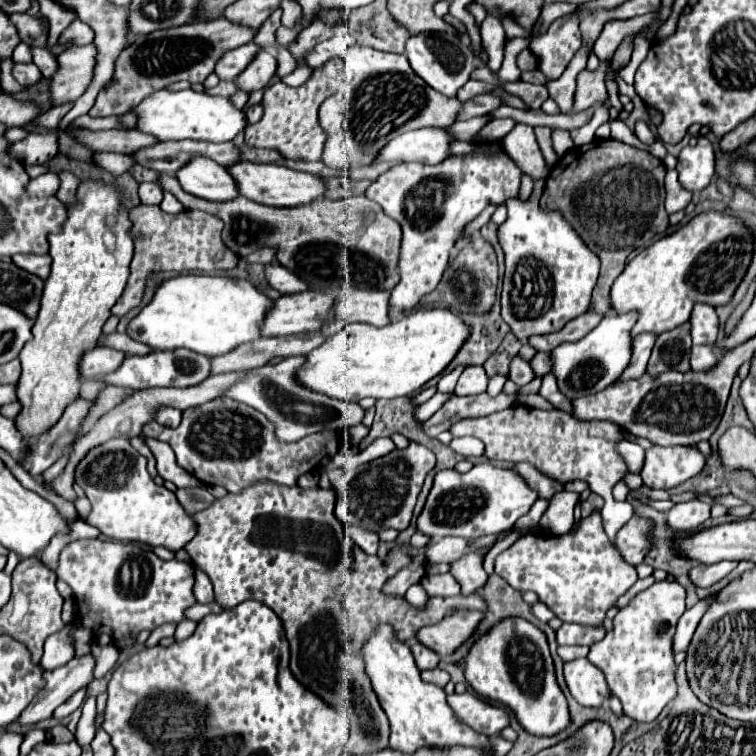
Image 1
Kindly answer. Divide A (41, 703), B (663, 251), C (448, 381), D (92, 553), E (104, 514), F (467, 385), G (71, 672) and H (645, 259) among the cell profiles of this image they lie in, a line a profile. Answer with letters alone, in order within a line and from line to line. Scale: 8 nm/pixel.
A G
B H
C
D
E
F

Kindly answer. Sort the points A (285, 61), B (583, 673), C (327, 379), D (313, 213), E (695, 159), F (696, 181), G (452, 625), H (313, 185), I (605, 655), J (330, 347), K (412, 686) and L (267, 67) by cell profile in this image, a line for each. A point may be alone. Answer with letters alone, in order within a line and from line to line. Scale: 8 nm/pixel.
A
B
C J
D
E F
G
H
I
K
L

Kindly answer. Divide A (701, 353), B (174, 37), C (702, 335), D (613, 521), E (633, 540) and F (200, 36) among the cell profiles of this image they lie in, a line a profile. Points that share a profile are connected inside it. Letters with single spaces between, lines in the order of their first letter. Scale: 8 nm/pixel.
A
B F
C
D
E

